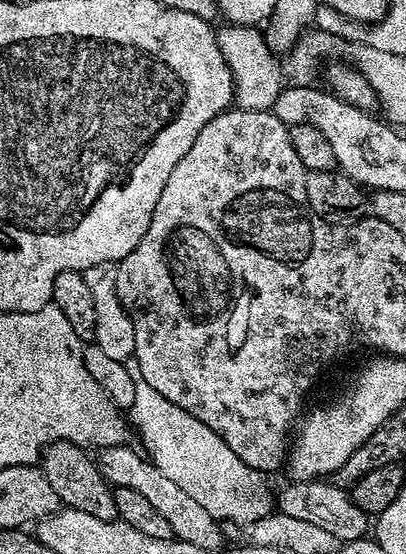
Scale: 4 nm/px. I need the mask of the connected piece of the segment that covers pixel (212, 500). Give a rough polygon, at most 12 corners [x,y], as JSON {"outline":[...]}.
{"outline":[[136,378],[150,460],[217,520],[274,494],[202,420]]}

